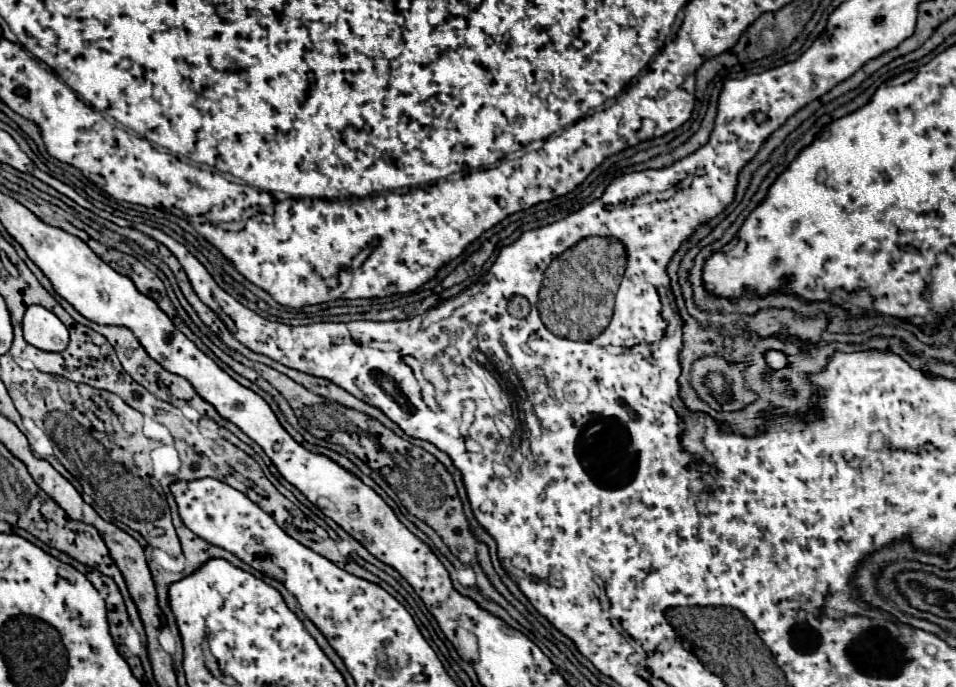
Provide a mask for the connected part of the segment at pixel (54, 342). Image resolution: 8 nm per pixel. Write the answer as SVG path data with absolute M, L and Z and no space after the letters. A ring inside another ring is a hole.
M29 306L23 318L25 340L45 352L63 352L69 344L69 330L65 324L43 306Z

